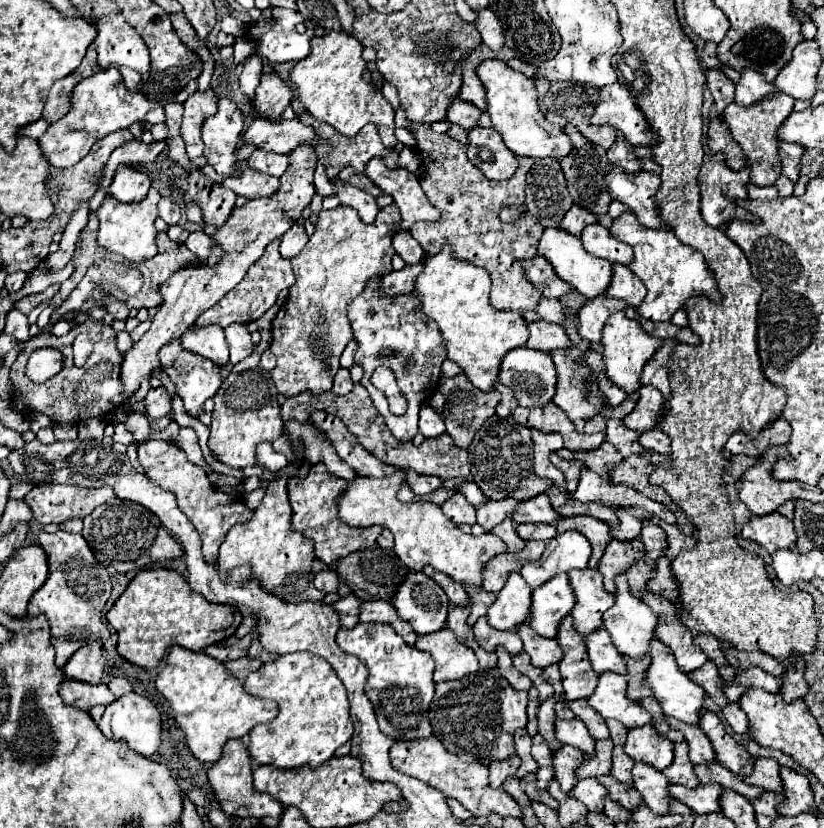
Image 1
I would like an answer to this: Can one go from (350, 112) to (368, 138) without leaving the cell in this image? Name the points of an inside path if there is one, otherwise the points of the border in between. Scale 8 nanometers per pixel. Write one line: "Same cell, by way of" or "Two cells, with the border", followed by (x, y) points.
Two cells, with the border (342, 135), (348, 138), (355, 137), (357, 133), (362, 131), (365, 125), (374, 123), (378, 127), (381, 141), (386, 147)

